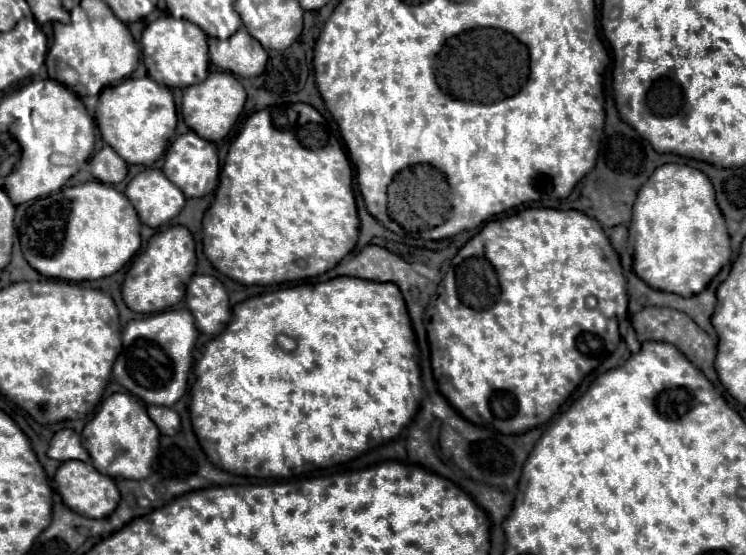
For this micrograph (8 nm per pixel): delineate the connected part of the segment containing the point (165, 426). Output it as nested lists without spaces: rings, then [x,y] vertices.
[[[148,405],[148,415],[158,425],[158,429],[160,429],[162,435],[176,435],[178,433],[178,429],[180,429],[180,417],[170,407]]]

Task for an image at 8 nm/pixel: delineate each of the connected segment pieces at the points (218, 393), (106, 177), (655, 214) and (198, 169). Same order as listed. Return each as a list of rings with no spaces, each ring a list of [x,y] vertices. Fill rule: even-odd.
[[[336,277],[326,283],[302,283],[285,287],[270,293],[254,296],[234,307],[234,319],[226,329],[214,337],[203,352],[202,358],[194,365],[194,387],[191,388],[190,419],[194,433],[206,453],[206,457],[220,469],[236,475],[252,477],[294,477],[316,467],[332,467],[344,463],[358,453],[364,453],[384,441],[394,439],[402,427],[407,426],[418,411],[418,397],[422,397],[422,382],[416,362],[416,339],[412,323],[406,311],[400,289],[394,283],[378,283],[354,277]],[[280,333],[296,341],[294,351],[284,351],[277,343]]]
[[[102,147],[92,159],[90,159],[90,171],[96,179],[100,179],[102,183],[120,183],[124,181],[126,173],[128,173],[128,165],[126,161],[112,149],[112,147]]]
[[[666,163],[650,175],[650,179],[640,187],[636,195],[628,232],[629,241],[634,248],[634,273],[658,291],[676,293],[680,297],[692,297],[704,291],[712,277],[718,275],[718,271],[730,261],[730,235],[726,231],[724,216],[716,205],[714,187],[706,173],[688,165]]]
[[[188,131],[188,133],[176,137],[172,141],[172,145],[168,147],[166,163],[164,163],[162,171],[176,187],[182,187],[182,193],[186,197],[204,197],[218,187],[220,163],[218,163],[216,145],[212,141],[198,137],[194,131]]]

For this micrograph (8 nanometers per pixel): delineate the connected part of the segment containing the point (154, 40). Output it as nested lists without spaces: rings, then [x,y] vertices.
[[[162,15],[144,27],[140,45],[148,77],[154,77],[154,81],[160,85],[164,83],[166,87],[188,87],[200,83],[208,75],[208,37],[198,25],[186,19]]]

